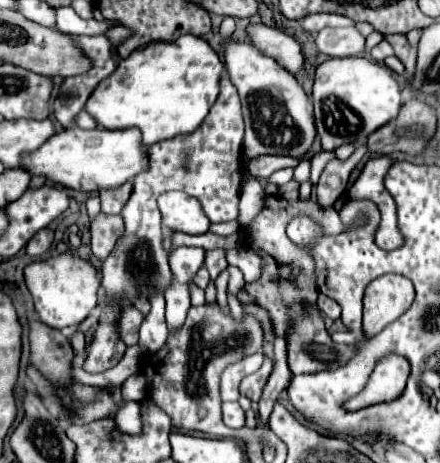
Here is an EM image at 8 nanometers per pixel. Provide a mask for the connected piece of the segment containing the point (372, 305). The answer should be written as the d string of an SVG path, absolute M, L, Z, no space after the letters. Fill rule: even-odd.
M382 275L374 279L364 293L364 333L380 333L390 321L396 321L414 301L414 285L402 275Z

